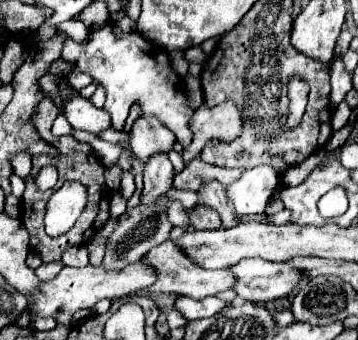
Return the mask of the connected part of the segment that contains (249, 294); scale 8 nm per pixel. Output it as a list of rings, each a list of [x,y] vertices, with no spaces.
[[[242,259],[240,263],[228,267],[236,283],[232,289],[242,301],[266,303],[278,297],[286,297],[294,287],[298,287],[300,275],[288,263],[272,263],[264,259]]]

